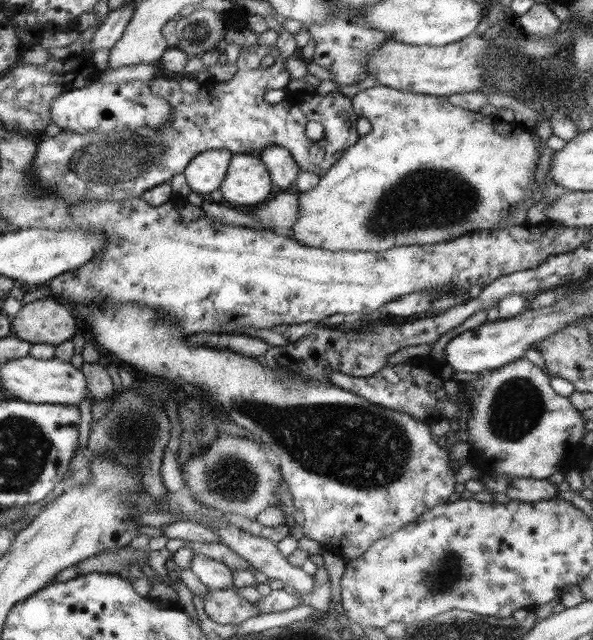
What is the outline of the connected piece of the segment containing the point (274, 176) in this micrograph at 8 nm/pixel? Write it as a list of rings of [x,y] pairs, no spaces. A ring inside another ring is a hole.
[[[273,144],[273,146],[265,148],[259,154],[259,160],[269,170],[273,186],[281,188],[283,192],[291,192],[293,190],[295,180],[297,180],[301,168],[297,166],[297,162],[293,160],[293,156],[283,146],[275,146]]]

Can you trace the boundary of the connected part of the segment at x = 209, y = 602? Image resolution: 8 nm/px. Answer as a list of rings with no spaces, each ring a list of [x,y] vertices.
[[[225,588],[225,590],[211,590],[203,598],[205,614],[209,620],[217,624],[241,624],[245,620],[251,620],[259,616],[259,608],[255,604],[249,604],[237,596],[237,588]]]

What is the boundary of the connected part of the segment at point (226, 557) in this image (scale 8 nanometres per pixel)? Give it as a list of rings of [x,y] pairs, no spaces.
[[[167,540],[165,548],[173,554],[173,552],[181,550],[183,546],[189,546],[193,554],[203,554],[203,556],[207,556],[211,560],[217,560],[217,562],[225,564],[231,570],[239,570],[239,568],[253,570],[247,560],[243,560],[241,556],[237,556],[231,548],[223,546],[221,542],[219,544],[217,542],[205,542],[205,544],[201,544],[201,542],[191,542],[191,540]]]

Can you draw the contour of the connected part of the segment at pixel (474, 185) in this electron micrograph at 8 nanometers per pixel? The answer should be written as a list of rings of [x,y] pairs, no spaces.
[[[375,84],[375,88],[367,88],[357,92],[351,98],[353,104],[353,112],[359,118],[367,118],[371,122],[371,132],[367,136],[359,136],[359,140],[343,152],[343,156],[333,164],[333,168],[329,168],[329,172],[325,172],[325,176],[319,180],[319,184],[309,190],[309,192],[297,192],[297,216],[295,222],[291,226],[291,240],[295,240],[297,244],[303,244],[305,248],[317,248],[317,250],[325,250],[325,252],[387,252],[389,248],[397,248],[397,246],[411,246],[411,244],[441,244],[441,242],[451,242],[457,240],[461,236],[467,236],[471,232],[481,232],[481,230],[491,230],[493,226],[499,226],[507,216],[511,216],[519,204],[531,196],[533,202],[541,202],[545,200],[549,206],[559,190],[555,190],[555,184],[549,180],[547,176],[547,188],[539,188],[533,172],[535,172],[535,164],[539,160],[539,152],[537,152],[537,144],[531,140],[531,134],[527,134],[529,130],[525,126],[521,126],[521,152],[519,146],[515,144],[515,132],[517,132],[517,124],[505,124],[501,122],[497,116],[481,116],[479,112],[471,112],[471,110],[463,110],[457,108],[453,104],[449,104],[445,98],[441,96],[423,96],[423,94],[411,94],[411,92],[399,92],[387,86],[379,86]]]

